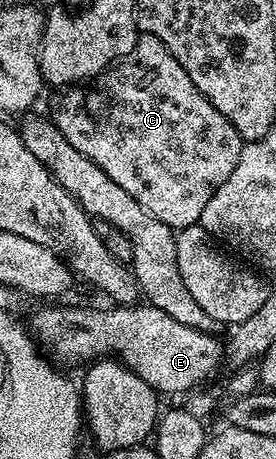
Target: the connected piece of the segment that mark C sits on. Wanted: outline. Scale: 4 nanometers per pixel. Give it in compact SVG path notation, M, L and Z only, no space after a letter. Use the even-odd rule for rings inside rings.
M141 33L137 39L137 46L129 52L128 59L112 66L104 74L103 80L107 88L113 92L113 102L109 105L109 114L105 121L97 125L95 118L89 114L85 106L84 88L69 87L61 97L61 106L57 109L55 123L59 131L83 155L87 155L111 179L122 183L131 183L132 188L139 194L143 207L155 215L155 219L163 219L178 231L200 222L203 207L215 195L223 183L235 171L235 163L239 163L241 146L243 144L239 131L219 111L215 111L213 104L191 83L191 75L183 71L179 59L167 51L167 47L159 39L149 33Z

